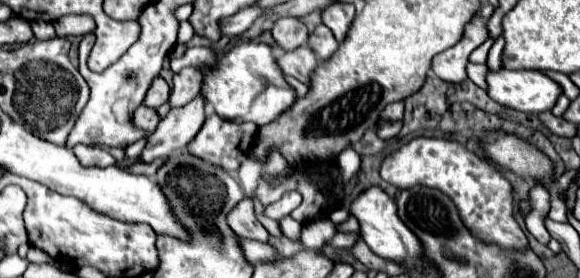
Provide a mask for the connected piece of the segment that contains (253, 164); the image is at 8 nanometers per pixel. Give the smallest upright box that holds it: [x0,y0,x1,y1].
[238,158,263,197]

